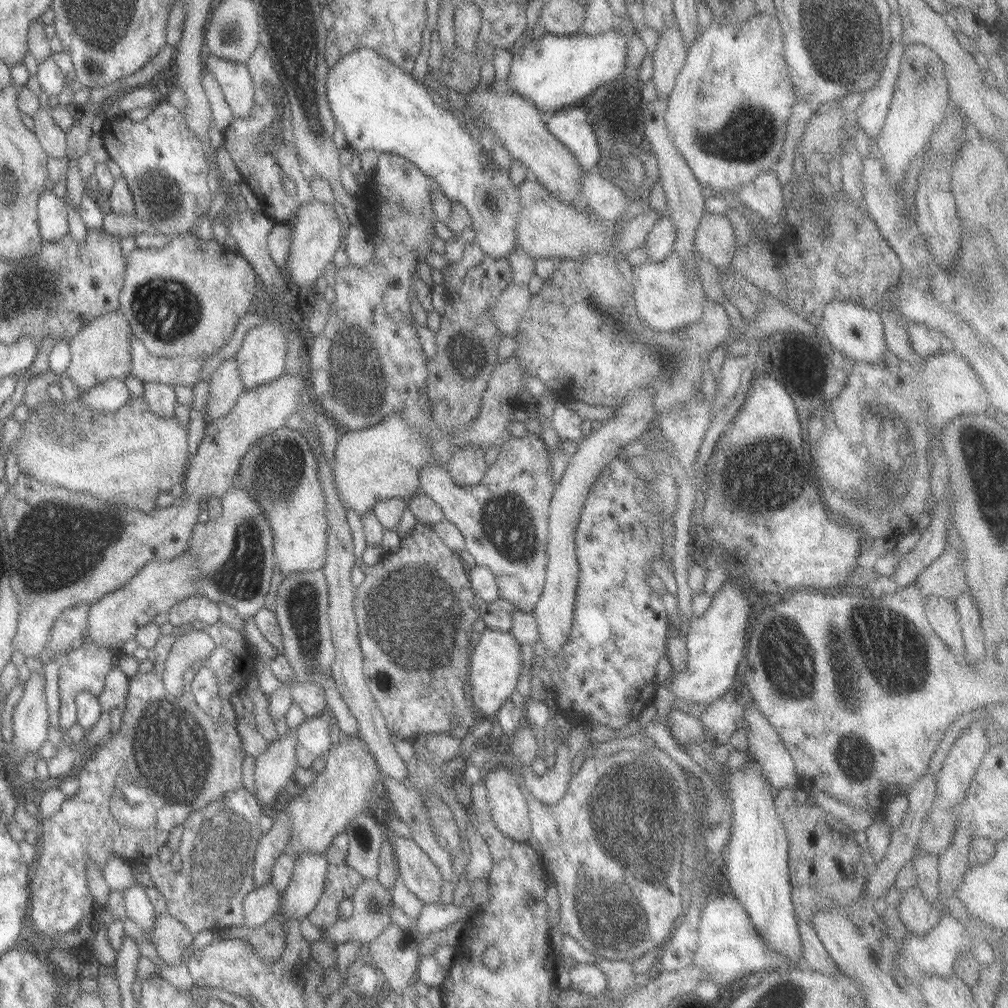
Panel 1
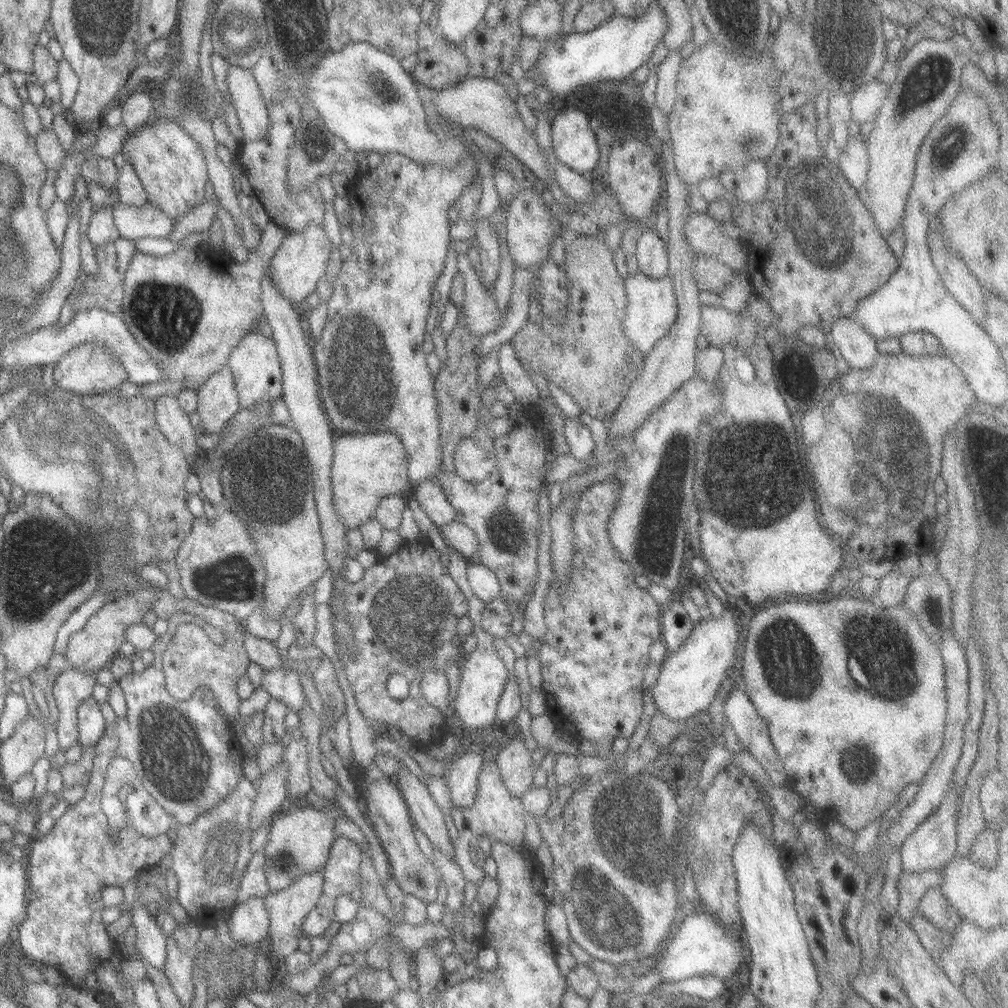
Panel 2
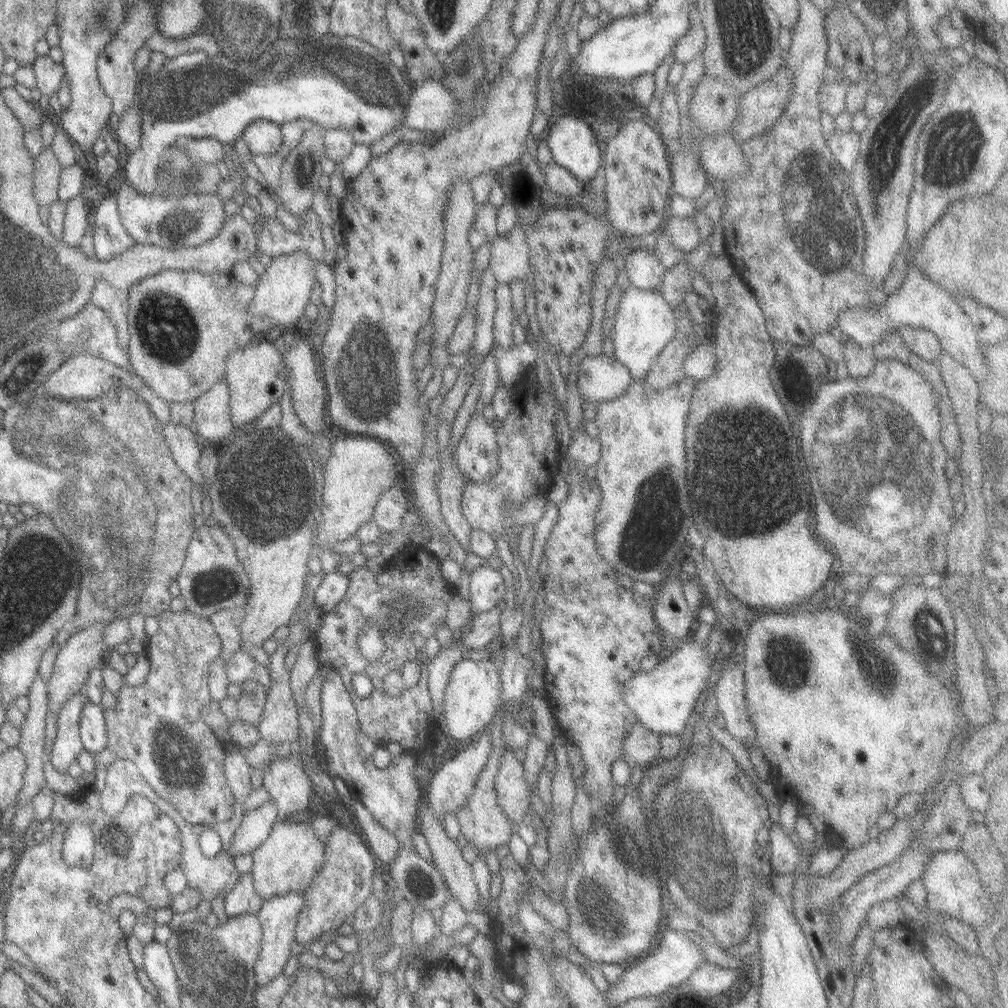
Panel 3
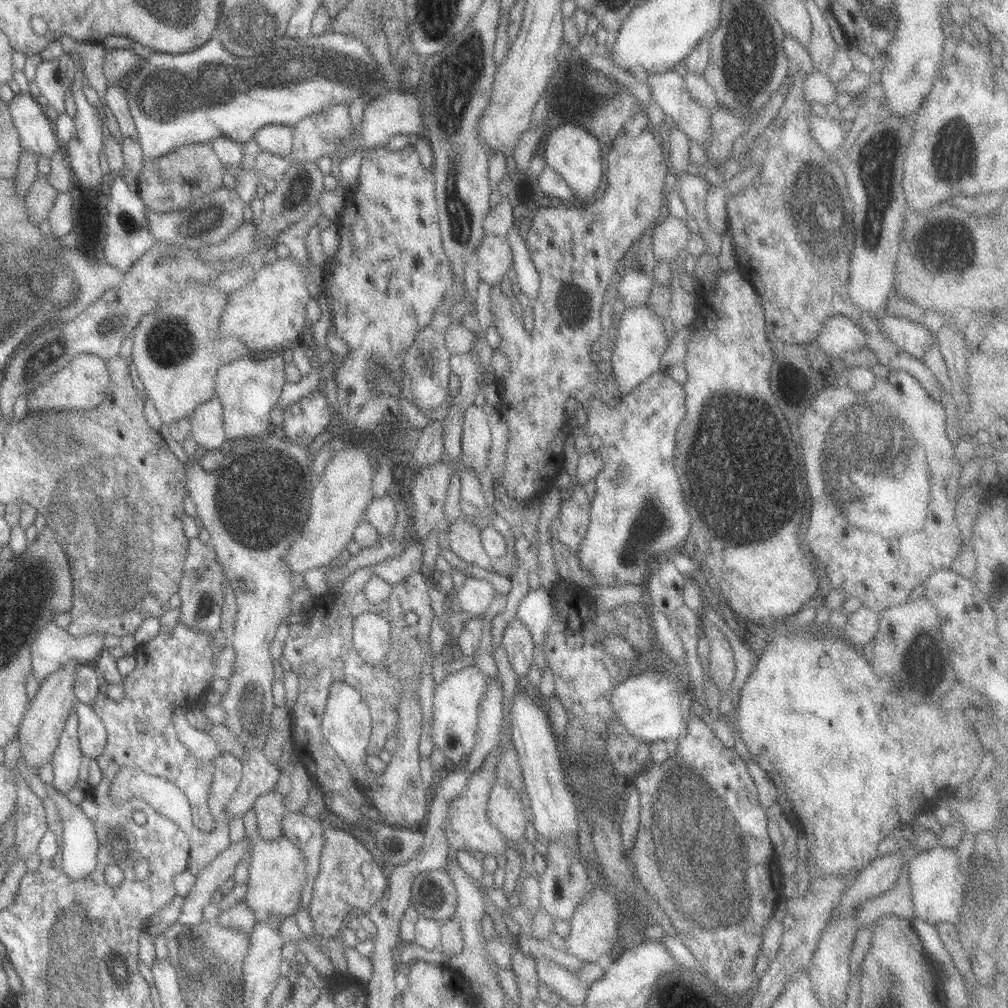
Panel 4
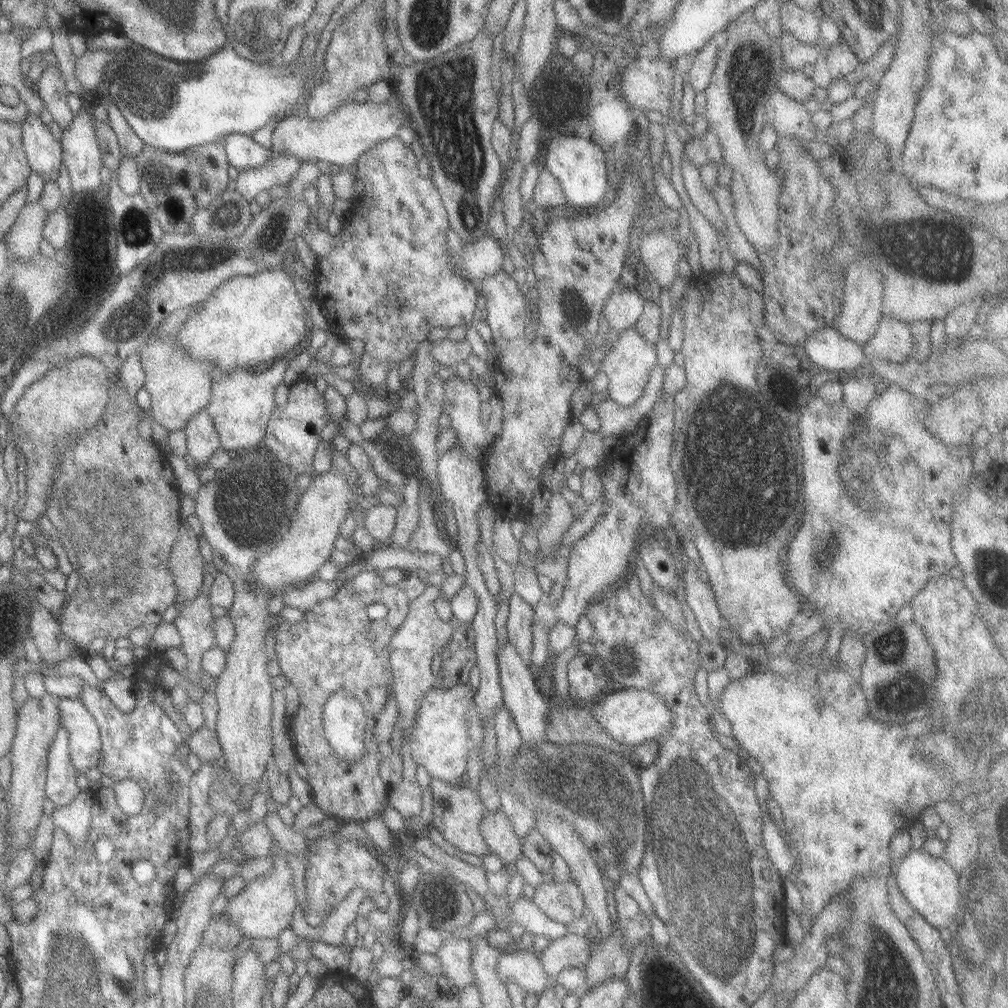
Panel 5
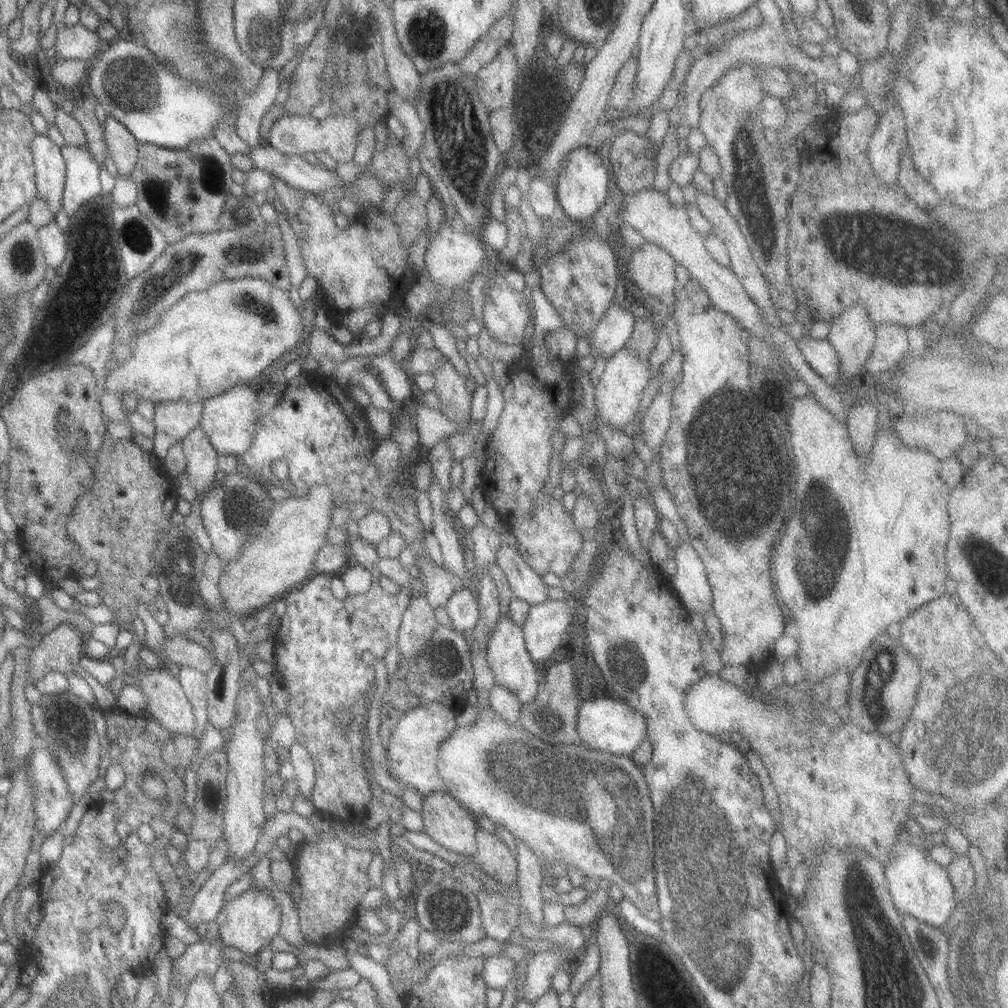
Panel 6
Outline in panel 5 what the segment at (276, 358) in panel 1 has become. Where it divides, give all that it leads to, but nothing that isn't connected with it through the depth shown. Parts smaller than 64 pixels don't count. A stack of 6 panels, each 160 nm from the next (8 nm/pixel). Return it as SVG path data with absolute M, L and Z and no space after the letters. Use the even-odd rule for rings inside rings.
M278 358L260 374L253 374L251 370L247 371L243 366L239 366L227 374L214 375L210 384L210 399L204 409L211 418L223 450L249 450L259 445L264 438L269 415L276 406L272 392L282 382L287 368L286 358Z

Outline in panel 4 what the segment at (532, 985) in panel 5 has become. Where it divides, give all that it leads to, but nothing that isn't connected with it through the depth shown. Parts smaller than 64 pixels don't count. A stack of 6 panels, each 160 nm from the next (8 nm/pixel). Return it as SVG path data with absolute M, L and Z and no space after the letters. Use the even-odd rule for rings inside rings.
M546 958L535 960L534 971L538 984L551 990L561 1000L570 1005L583 1004L589 985L581 983L579 976L569 970L563 970Z

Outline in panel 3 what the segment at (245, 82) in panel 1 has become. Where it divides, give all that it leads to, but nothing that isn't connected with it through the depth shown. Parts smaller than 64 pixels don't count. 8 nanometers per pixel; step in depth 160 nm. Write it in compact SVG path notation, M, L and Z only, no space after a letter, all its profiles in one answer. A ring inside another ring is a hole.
M266 120L248 124L240 137L251 155L273 154L282 142L279 126Z

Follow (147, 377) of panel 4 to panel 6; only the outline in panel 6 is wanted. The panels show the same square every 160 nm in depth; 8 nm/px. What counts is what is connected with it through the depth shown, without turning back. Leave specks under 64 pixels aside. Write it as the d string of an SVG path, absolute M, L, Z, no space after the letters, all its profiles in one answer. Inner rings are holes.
M173 400L171 402L158 402L154 405L154 437L152 453L155 457L160 460L167 454L167 450L171 448L171 445L176 442L181 442L187 435L188 432L198 426L198 422L200 419L200 414L202 411L202 402L194 402L191 404L190 402L185 402L184 400Z

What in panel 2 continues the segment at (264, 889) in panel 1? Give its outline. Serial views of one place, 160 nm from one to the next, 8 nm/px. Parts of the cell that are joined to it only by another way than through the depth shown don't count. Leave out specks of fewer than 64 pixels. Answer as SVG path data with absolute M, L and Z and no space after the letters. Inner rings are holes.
M248 898L245 902L239 904L233 904L232 909L229 911L226 918L226 925L228 928L228 934L232 938L232 944L239 942L241 946L247 946L247 948L256 948L260 942L262 942L267 936L268 918L263 906L264 899Z

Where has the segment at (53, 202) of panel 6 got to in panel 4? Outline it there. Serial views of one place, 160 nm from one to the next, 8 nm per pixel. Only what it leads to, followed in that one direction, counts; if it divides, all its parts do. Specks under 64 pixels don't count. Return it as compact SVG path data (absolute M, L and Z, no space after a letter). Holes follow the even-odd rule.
M15 90L7 108L22 152L30 152L36 159L39 156L50 159L58 150L58 144L53 128L35 98Z

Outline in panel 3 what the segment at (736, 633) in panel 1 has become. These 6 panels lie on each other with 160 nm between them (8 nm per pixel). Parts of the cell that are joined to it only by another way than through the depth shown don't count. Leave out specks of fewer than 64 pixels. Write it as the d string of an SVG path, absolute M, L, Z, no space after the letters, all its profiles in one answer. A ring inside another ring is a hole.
M685 638L671 650L659 657L658 663L650 670L635 673L621 689L621 700L624 705L634 714L637 723L642 724L653 734L680 735L683 726L694 710L694 704L701 692L708 688L708 676L710 675L710 659L707 644L696 644L693 639Z

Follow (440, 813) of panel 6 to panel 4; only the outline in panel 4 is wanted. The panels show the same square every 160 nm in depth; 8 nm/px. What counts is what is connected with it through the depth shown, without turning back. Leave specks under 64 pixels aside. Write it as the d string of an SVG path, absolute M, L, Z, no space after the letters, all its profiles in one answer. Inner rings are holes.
M497 744L484 758L484 762L480 764L480 767L466 778L463 792L455 796L455 798L451 798L451 802L447 805L445 822L442 824L442 829L451 850L465 850L465 852L471 855L476 852L481 857L486 854L493 856L497 854L503 855L504 850L508 846L504 838L492 828L485 814L488 793L496 780L496 758L499 751L500 744Z

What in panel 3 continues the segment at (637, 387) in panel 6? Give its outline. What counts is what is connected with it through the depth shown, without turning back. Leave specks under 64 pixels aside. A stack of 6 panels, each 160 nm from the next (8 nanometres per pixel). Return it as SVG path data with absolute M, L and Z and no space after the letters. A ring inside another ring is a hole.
M629 285L621 292L609 336L612 358L629 371L632 380L641 379L649 372L661 349L674 337L677 331L674 311L656 289L642 291Z

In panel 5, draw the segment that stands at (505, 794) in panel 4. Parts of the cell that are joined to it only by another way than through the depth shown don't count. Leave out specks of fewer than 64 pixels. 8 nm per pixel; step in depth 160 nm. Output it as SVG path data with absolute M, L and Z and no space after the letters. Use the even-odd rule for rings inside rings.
M485 809L478 824L480 837L488 848L488 861L492 866L514 864L522 857L520 841L513 834L508 818L500 811L489 812Z

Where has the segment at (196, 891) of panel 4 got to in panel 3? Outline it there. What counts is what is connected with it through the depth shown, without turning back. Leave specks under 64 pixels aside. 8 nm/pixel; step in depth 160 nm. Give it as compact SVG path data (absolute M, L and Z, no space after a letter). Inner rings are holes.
M267 800L256 809L247 810L235 829L228 854L230 856L247 856L267 837L271 825L277 820L277 811L271 801Z

